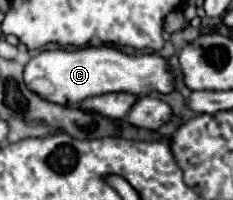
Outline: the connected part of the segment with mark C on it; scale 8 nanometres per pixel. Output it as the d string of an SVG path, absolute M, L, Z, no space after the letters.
M111 46L39 52L27 62L23 70L23 80L31 92L61 106L77 106L85 98L109 92L129 92L137 96L147 96L153 90L167 94L175 88L173 74L169 72L167 62L159 54L129 56Z

